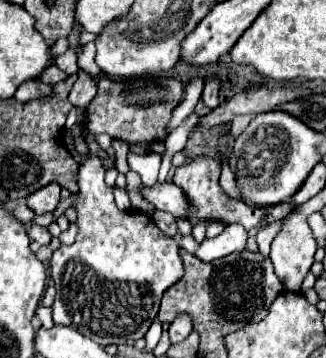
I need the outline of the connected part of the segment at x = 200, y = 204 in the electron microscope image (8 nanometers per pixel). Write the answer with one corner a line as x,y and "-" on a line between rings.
196,158
190,164
184,164
180,168
176,168
172,182
176,182
176,186
182,188
186,200
188,200
188,220
194,224
198,222
208,222
208,220
220,220
224,224
230,222
238,222
242,224
246,230
250,228
260,228
264,224
264,220
268,218
268,214
264,214
264,210
260,208
252,208
240,200
230,198
218,184
220,178
220,162
212,160
212,158

